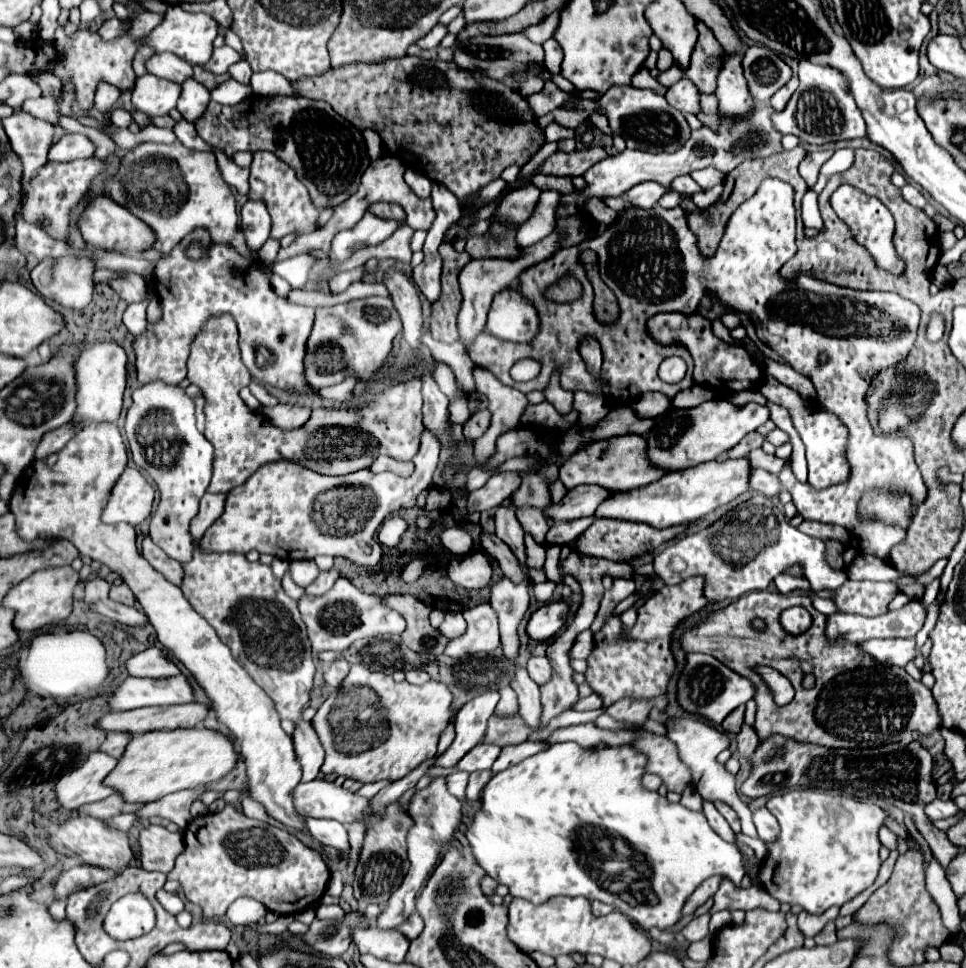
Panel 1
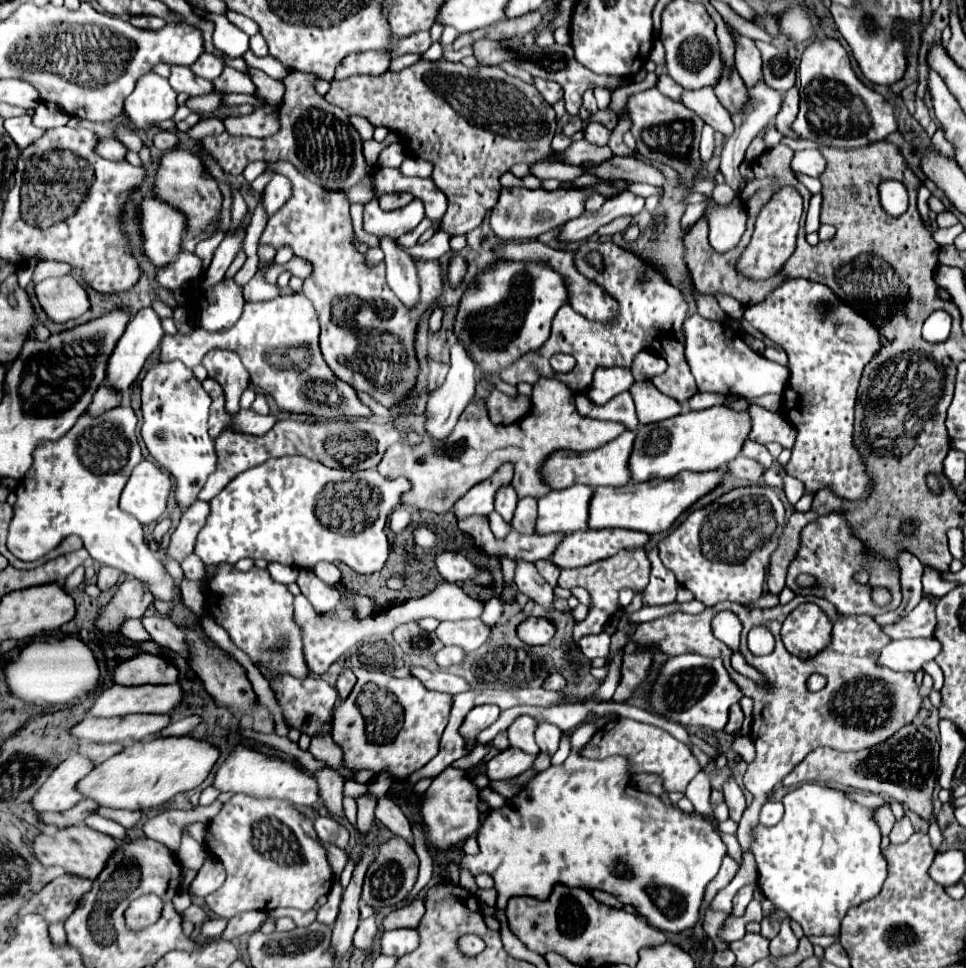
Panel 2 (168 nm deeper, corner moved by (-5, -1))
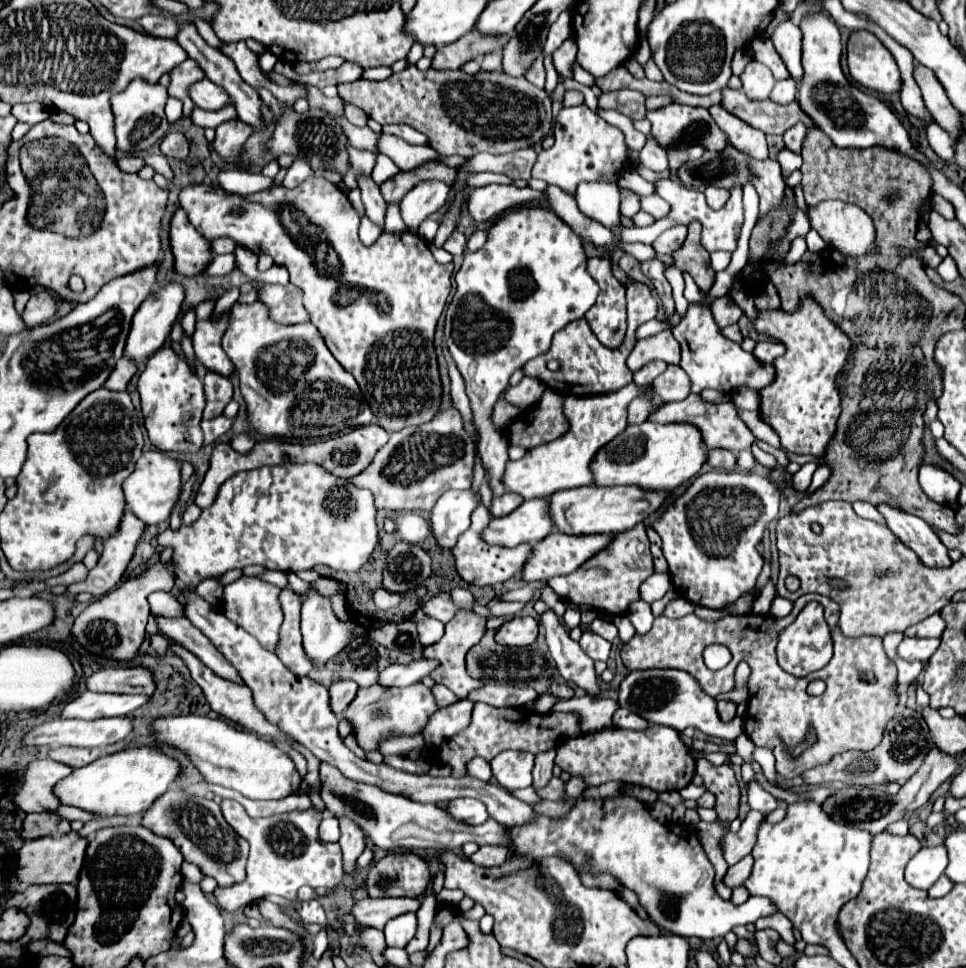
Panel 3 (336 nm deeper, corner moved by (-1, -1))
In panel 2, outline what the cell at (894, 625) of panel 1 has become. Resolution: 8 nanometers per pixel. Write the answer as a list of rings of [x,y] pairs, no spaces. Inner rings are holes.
[[[922,599],[912,611],[910,615],[906,615],[904,619],[900,619],[894,625],[884,627],[886,635],[890,635],[892,639],[906,639],[906,637],[934,637],[934,629],[936,629],[936,615],[934,615],[934,603],[926,603],[926,599]]]

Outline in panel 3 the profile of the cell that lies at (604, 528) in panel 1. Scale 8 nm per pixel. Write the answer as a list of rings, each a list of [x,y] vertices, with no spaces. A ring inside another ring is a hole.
[[[560,531],[550,533],[546,539],[534,545],[532,557],[526,561],[522,569],[522,579],[524,581],[548,581],[556,575],[566,575],[574,573],[586,559],[594,557],[598,551],[608,547],[612,541],[612,535],[562,535]]]

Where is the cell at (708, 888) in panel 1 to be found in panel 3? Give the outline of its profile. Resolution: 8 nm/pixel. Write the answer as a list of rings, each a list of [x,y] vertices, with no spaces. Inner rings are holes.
[[[750,811],[746,815],[746,819],[742,821],[742,827],[740,831],[736,833],[726,833],[720,841],[720,847],[722,847],[722,855],[726,859],[728,865],[734,865],[738,863],[744,855],[748,855],[756,843],[756,829],[760,825],[760,821],[764,819],[762,813],[758,811]]]

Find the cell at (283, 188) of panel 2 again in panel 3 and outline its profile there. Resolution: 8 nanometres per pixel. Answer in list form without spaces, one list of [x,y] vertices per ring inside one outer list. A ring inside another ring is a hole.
[[[296,159],[296,161],[288,167],[288,173],[286,173],[282,185],[294,189],[294,187],[296,187],[300,181],[304,181],[308,175],[312,175],[310,165],[308,165],[304,159]]]

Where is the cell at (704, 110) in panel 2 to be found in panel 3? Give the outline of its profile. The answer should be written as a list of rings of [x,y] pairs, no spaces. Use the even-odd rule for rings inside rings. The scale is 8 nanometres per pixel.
[[[714,105],[708,109],[712,119],[718,121],[718,127],[726,133],[730,145],[734,145],[736,149],[744,149],[750,153],[750,157],[762,161],[768,157],[768,147],[766,147],[766,135],[758,129],[752,129],[750,125],[746,125],[744,121],[740,121],[738,117],[730,115],[728,111],[724,111],[720,105]]]

